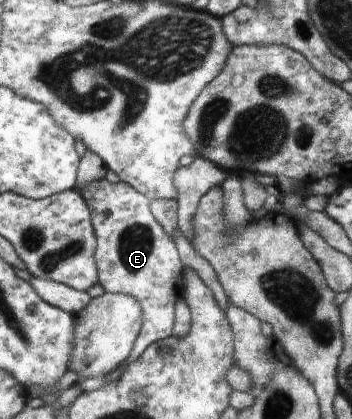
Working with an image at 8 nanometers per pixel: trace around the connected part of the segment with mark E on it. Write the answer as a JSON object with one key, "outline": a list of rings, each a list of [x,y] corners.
{"outline":[[[106,177],[87,182],[78,187],[76,191],[80,193],[80,196],[85,200],[85,204],[88,205],[94,235],[98,237],[98,250],[95,252],[95,260],[98,263],[98,284],[106,293],[124,293],[133,296],[141,306],[143,323],[127,361],[114,369],[108,376],[104,376],[104,378],[88,377],[87,379],[82,379],[78,385],[79,387],[72,394],[73,398],[82,393],[82,391],[85,393],[86,391],[100,388],[108,381],[122,378],[123,368],[127,364],[140,359],[152,344],[158,343],[159,340],[166,339],[174,334],[175,307],[178,304],[178,300],[182,298],[185,287],[183,280],[184,267],[180,257],[178,257],[174,239],[154,218],[152,211],[149,209],[150,198],[144,193],[138,192],[132,185],[126,184],[124,181],[111,183]]]}

